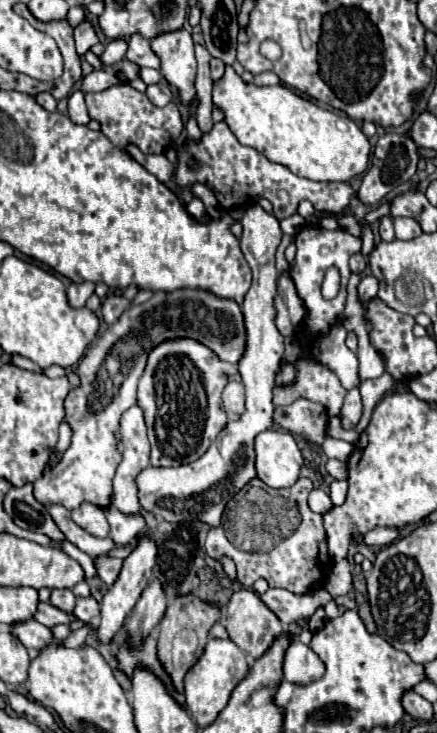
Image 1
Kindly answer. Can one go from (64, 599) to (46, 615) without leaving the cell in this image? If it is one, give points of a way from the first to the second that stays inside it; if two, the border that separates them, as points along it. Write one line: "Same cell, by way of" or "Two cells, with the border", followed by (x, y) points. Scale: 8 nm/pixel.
Two cells, with the border (49, 603), (52, 604), (52, 606), (56, 606), (56, 608), (60, 608), (60, 610), (65, 610), (66, 612), (73, 612)

